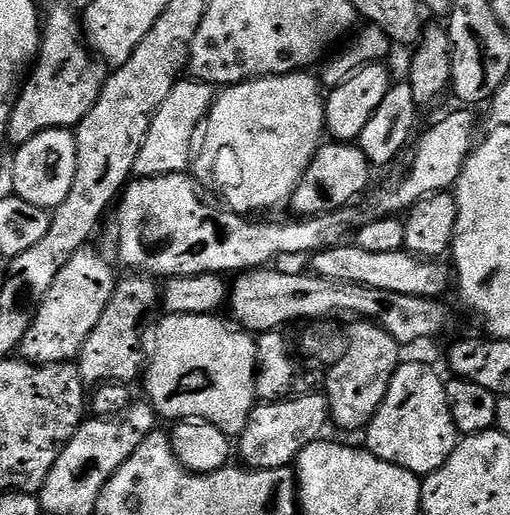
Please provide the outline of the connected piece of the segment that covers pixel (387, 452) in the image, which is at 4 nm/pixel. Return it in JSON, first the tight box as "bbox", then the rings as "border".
{"bbox":[364,361,459,475],"border":[[[409,361],[398,365],[395,375],[391,379],[391,387],[387,387],[387,395],[379,407],[379,411],[371,419],[371,423],[364,430],[364,443],[370,453],[387,463],[397,464],[418,475],[433,473],[455,451],[459,434],[455,423],[451,419],[451,407],[447,403],[446,382],[429,365],[421,361]]]}

